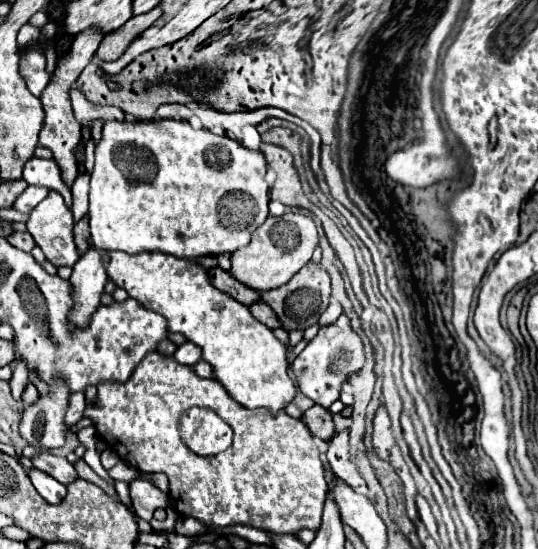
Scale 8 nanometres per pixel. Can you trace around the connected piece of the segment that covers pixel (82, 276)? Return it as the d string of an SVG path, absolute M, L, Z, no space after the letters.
M90 247L82 259L74 265L70 285L72 285L72 311L70 311L70 323L78 329L86 329L90 325L90 319L94 311L100 307L100 295L104 291L104 285L108 281L108 275L104 271L104 261L96 251Z

